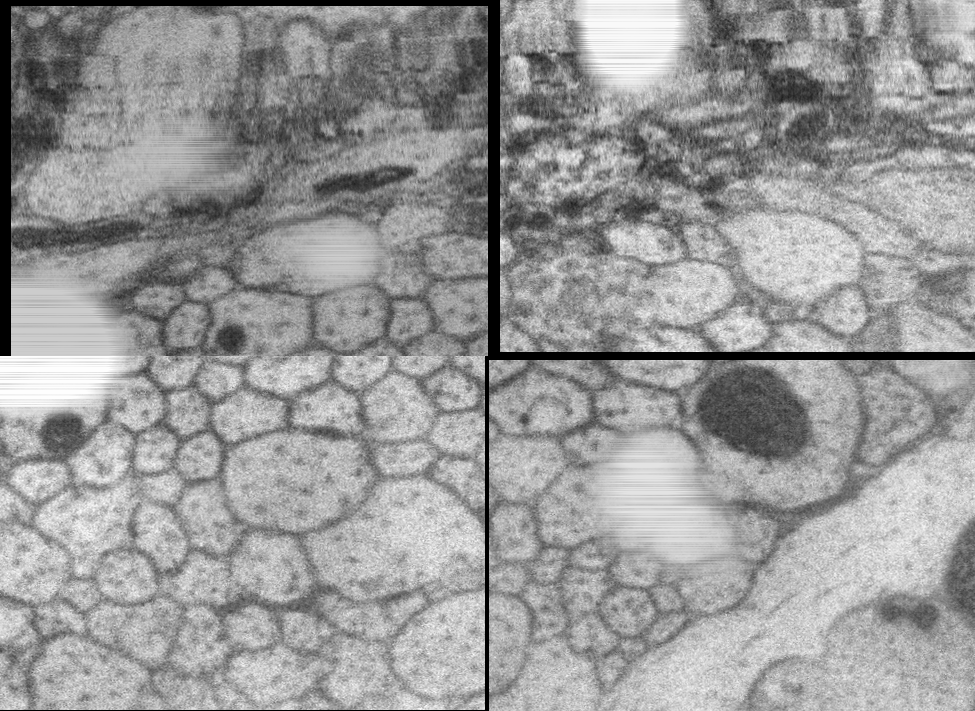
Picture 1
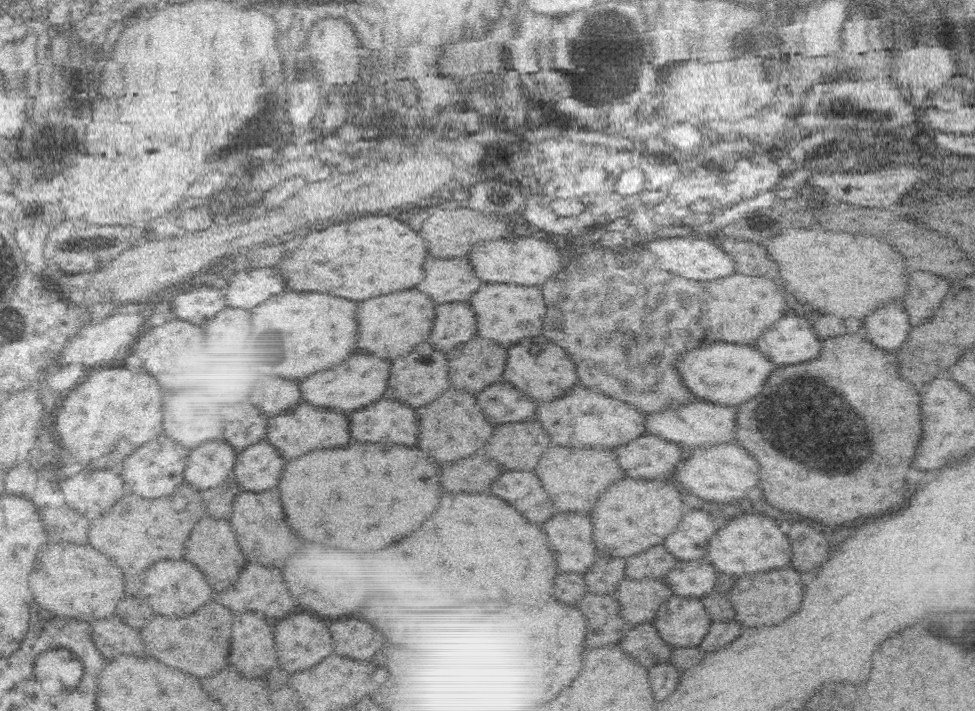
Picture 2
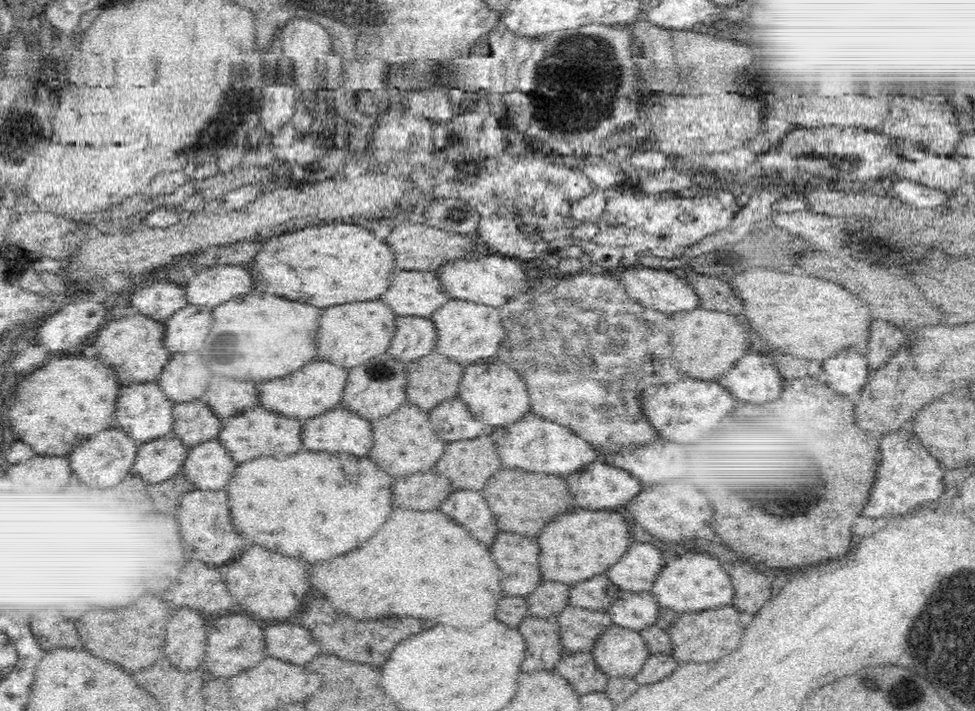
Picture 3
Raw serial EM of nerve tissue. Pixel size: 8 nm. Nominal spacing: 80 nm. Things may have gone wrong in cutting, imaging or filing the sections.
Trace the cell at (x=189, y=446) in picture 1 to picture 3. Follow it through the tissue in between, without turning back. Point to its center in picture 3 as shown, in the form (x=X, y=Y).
(x=208, y=466)

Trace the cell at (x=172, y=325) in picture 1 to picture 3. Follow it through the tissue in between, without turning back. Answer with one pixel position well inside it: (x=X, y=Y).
(x=186, y=332)

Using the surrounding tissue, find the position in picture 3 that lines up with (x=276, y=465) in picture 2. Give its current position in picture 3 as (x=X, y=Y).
(x=221, y=466)

